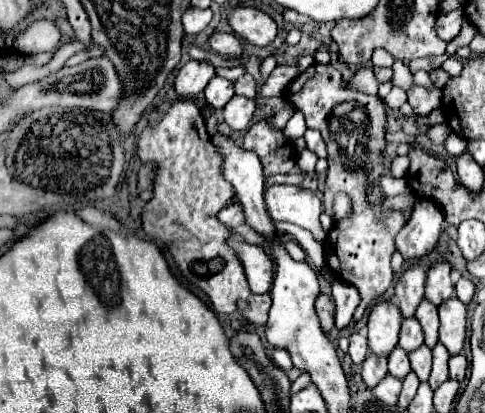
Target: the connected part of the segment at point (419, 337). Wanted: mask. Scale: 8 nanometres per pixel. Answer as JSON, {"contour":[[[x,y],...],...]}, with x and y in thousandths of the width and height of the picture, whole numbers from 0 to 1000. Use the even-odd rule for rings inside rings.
{"contour":[[[837,770],[829,780],[829,794],[825,794],[821,838],[833,843],[837,852],[849,852],[849,847],[858,847],[870,833],[874,833],[874,804],[870,804],[866,785],[858,780],[858,770]]]}

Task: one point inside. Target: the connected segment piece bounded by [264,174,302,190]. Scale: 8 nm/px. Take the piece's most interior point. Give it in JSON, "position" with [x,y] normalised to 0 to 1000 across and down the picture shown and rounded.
{"position":[596,431]}

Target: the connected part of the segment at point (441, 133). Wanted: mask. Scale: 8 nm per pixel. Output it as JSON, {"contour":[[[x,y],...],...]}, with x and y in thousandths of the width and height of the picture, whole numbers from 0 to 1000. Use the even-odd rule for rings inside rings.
{"contour":[[[899,300],[899,305],[891,305],[887,315],[882,315],[882,334],[899,349],[899,354],[915,354],[915,344],[920,344],[920,334],[932,324],[932,315],[928,315],[928,305],[924,300]]]}

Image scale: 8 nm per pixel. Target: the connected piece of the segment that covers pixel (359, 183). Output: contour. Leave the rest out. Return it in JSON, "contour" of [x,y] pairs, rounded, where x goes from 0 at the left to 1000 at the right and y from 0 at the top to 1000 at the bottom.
{"contour":[[[643,155],[631,174],[614,179],[594,208],[594,247],[606,252],[631,281],[631,305],[660,315],[676,354],[676,421],[668,450],[668,513],[689,528],[689,479],[693,465],[713,465],[726,489],[726,513],[693,533],[668,581],[668,615],[680,659],[693,678],[730,692],[742,712],[742,736],[730,755],[738,780],[751,751],[779,726],[808,688],[804,620],[812,615],[812,576],[833,547],[829,513],[788,518],[784,513],[784,450],[779,431],[796,421],[792,358],[796,358],[796,252],[788,237],[742,228],[705,213],[705,184],[685,155]]]}

